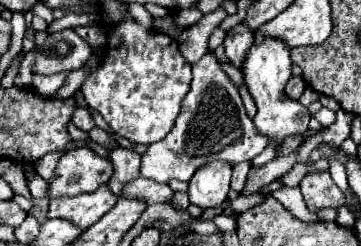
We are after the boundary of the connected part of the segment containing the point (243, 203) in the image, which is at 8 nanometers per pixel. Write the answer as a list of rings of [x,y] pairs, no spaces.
[[[250,195],[250,197],[236,197],[236,199],[228,199],[228,207],[230,209],[234,209],[236,213],[244,213],[244,211],[248,211],[248,209],[252,209],[254,205],[258,205],[258,203],[262,203],[264,201],[264,197],[262,195]]]

